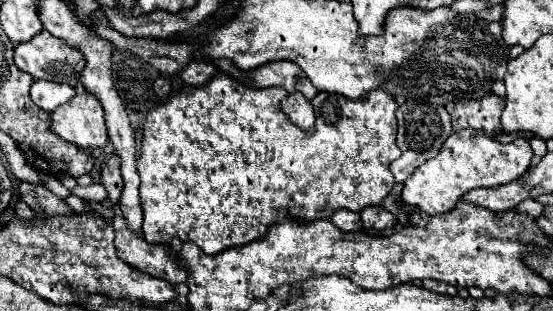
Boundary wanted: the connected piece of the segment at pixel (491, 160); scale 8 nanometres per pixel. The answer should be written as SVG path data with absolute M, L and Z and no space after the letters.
M480 131L470 133L452 133L442 145L440 153L420 165L408 177L402 191L402 201L408 205L418 205L422 211L430 215L448 213L456 207L460 197L476 187L498 187L510 181L520 179L532 159L532 147L528 139L516 139L512 143L500 143Z

